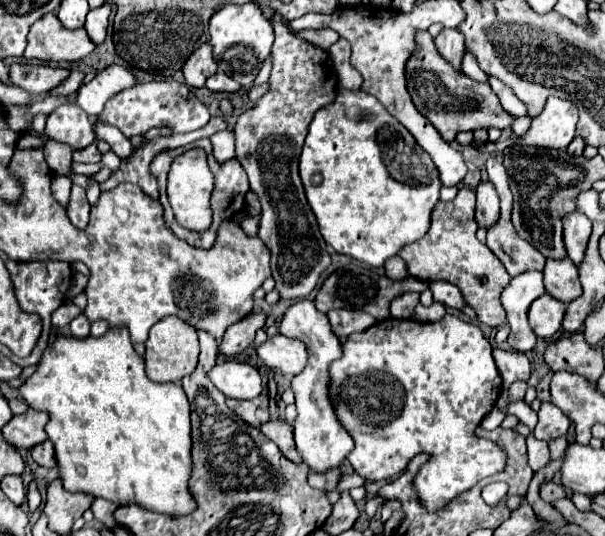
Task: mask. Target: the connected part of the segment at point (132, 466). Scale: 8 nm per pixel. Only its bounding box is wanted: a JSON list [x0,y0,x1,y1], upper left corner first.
[19,327,193,515]

